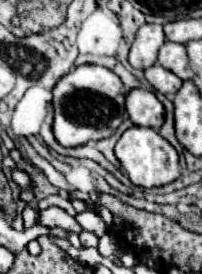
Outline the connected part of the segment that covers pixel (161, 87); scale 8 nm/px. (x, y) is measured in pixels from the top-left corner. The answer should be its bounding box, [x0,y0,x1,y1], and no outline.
[145,63,183,95]

